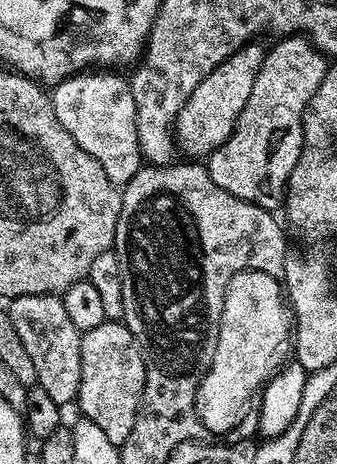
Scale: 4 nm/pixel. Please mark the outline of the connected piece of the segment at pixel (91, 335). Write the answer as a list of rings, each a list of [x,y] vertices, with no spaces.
[[[106,320],[98,324],[98,328],[90,328],[81,333],[80,359],[82,376],[78,399],[81,410],[79,413],[98,424],[110,444],[120,447],[134,429],[136,410],[140,406],[140,397],[144,391],[144,357],[140,355],[140,345],[123,321]]]

